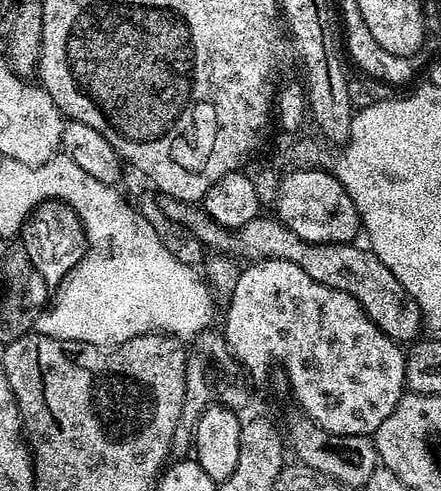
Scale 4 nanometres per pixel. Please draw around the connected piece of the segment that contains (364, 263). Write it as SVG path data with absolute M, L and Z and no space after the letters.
M167 196L161 197L159 203L162 212L177 228L187 232L195 241L197 238L202 245L216 250L212 252L217 255L245 258L243 261L248 264L266 260L290 260L290 264L298 264L298 268L302 268L306 276L318 280L318 284L326 284L354 296L366 316L370 316L372 323L393 342L412 344L421 337L422 315L418 304L408 295L406 288L398 284L398 276L394 276L394 272L390 272L390 268L386 268L386 264L378 260L371 249L363 245L360 247L360 244L342 242L307 242L286 228L276 216L259 216L240 229L228 229L216 223L199 205L180 202Z

